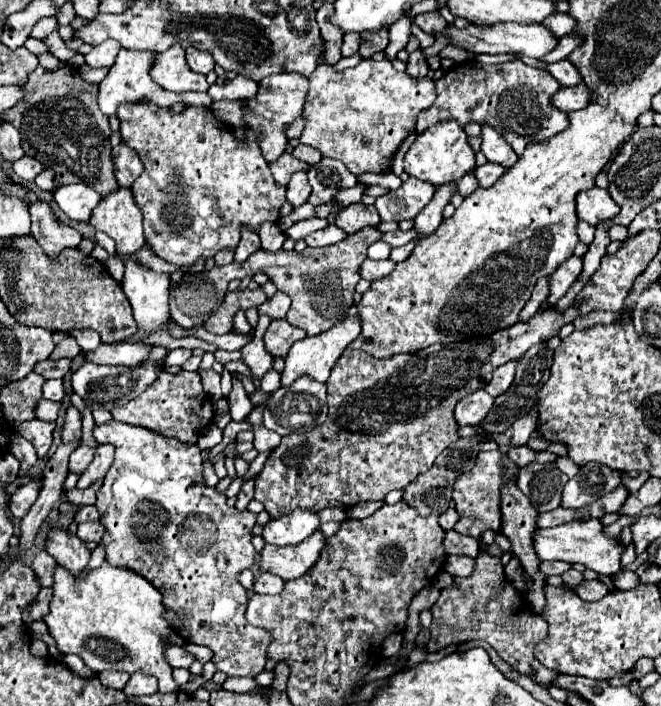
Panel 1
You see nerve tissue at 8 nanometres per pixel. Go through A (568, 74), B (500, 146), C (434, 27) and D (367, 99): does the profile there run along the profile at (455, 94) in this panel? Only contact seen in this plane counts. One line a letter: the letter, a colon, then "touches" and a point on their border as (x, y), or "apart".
A: touches (554, 78)
B: touches (502, 137)
C: apart
D: touches (427, 107)

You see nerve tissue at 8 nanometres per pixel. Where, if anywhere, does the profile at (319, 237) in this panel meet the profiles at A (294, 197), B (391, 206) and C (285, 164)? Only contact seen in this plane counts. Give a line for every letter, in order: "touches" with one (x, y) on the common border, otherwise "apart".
A: apart
B: apart
C: apart

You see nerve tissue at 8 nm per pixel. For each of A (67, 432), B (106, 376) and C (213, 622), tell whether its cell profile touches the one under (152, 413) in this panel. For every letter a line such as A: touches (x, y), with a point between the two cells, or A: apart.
A: apart
B: touches (139, 393)
C: touches (153, 431)

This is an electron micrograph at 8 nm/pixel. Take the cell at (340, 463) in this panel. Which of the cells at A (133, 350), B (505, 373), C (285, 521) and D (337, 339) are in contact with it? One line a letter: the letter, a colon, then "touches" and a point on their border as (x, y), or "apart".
A: apart
B: touches (498, 367)
C: touches (296, 510)
D: touches (335, 361)

